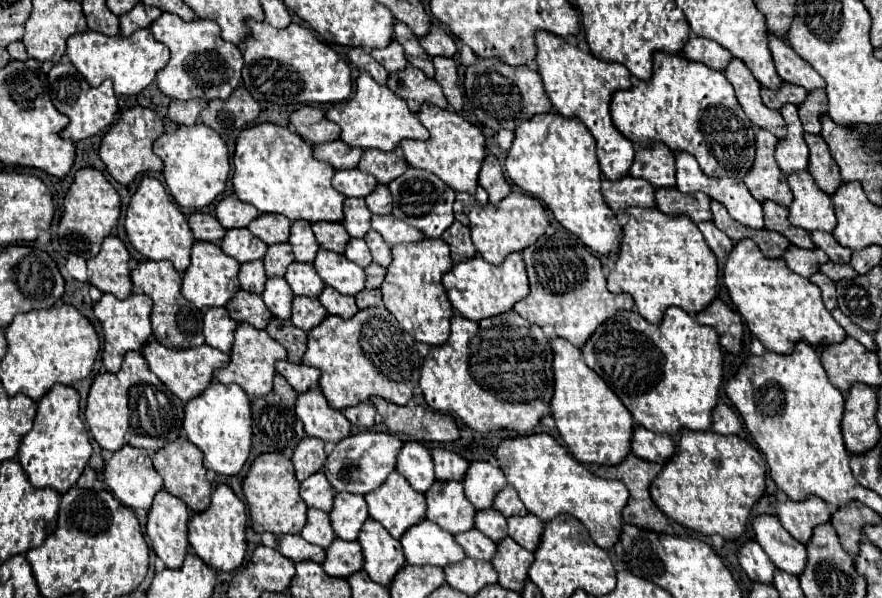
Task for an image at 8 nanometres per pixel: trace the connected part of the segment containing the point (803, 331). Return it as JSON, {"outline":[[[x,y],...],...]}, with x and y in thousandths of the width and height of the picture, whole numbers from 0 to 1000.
{"outline":[[[840,400],[829,416],[829,426],[824,426],[820,473],[851,560],[858,564],[872,587],[897,590],[901,570],[940,577],[951,574],[958,564],[956,547],[935,517],[929,480],[899,457],[888,433],[870,433],[851,400]]]}

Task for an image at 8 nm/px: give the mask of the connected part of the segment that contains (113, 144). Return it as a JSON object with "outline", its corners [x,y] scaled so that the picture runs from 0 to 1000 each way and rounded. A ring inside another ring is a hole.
{"outline":[[[151,179],[146,186],[142,186],[137,192],[137,199],[133,206],[128,206],[124,212],[124,219],[117,226],[115,232],[115,249],[112,249],[112,263],[119,273],[124,293],[144,309],[149,306],[158,289],[164,286],[183,286],[185,283],[185,269],[178,266],[178,259],[171,253],[173,236],[187,219],[183,199],[176,192],[176,186],[164,182],[164,179]]]}

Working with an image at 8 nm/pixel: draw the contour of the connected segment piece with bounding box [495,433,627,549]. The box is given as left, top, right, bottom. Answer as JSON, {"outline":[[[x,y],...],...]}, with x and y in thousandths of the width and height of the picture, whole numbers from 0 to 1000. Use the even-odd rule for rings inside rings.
{"outline":[[[620,724],[568,734],[561,768],[573,791],[575,808],[588,824],[588,834],[595,841],[600,858],[609,861],[613,871],[625,871],[634,858],[645,858],[663,878],[679,915],[695,915],[702,898],[704,851],[706,841],[711,841],[711,814],[706,814],[706,808],[672,794]]]}

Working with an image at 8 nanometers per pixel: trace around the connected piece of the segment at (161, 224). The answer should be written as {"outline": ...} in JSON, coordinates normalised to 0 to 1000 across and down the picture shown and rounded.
{"outline":[[[162,296],[155,319],[151,323],[142,360],[142,386],[149,410],[167,433],[189,433],[198,443],[203,457],[207,457],[214,446],[214,420],[219,410],[217,383],[205,349],[196,339],[194,326],[176,296]]]}

